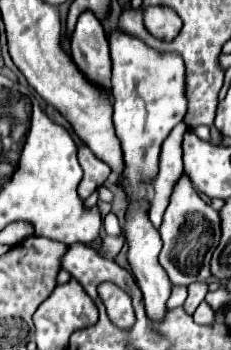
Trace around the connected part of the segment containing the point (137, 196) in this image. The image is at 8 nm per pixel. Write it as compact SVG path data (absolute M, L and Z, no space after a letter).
M117 27L109 37L113 77L111 77L111 97L113 97L113 125L115 135L123 149L123 175L119 187L129 199L125 211L123 235L127 239L127 261L131 273L143 293L145 311L153 321L161 321L165 315L165 303L171 293L171 281L165 269L159 265L157 257L161 251L159 231L149 221L149 189L159 171L159 151L165 137L187 113L185 99L185 69L177 53L157 53L137 37L121 33Z

